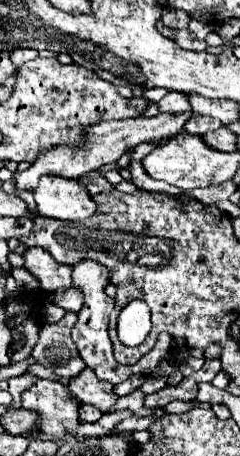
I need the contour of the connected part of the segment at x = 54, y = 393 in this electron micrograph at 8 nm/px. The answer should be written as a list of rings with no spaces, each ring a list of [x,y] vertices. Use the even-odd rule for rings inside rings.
[[[38,380],[22,394],[22,408],[38,414],[38,430],[50,436],[62,438],[66,430],[78,428],[78,402],[66,394],[66,386],[54,380]]]

